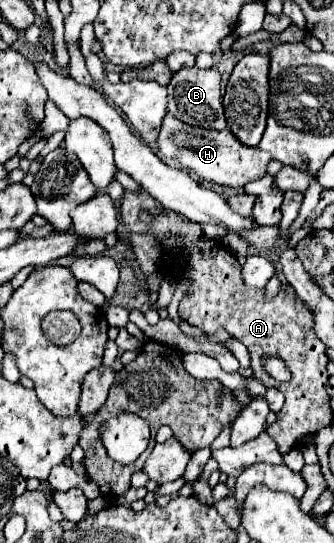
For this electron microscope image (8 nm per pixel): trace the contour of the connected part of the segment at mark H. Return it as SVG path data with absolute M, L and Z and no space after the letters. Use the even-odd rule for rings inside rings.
M171 113L163 117L157 147L165 157L179 161L185 169L193 171L199 179L215 185L225 185L225 187L245 187L249 181L263 177L267 163L271 161L269 153L263 153L259 147L241 145L237 137L227 129L211 131L203 127L185 125L177 117L171 117Z

